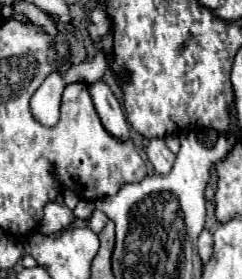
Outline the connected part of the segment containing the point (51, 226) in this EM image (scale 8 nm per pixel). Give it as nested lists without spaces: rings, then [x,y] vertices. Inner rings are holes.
[[[51,201],[45,205],[45,217],[39,225],[39,231],[43,235],[53,235],[59,233],[63,229],[67,229],[73,221],[73,211],[65,205],[61,205],[59,201]]]

